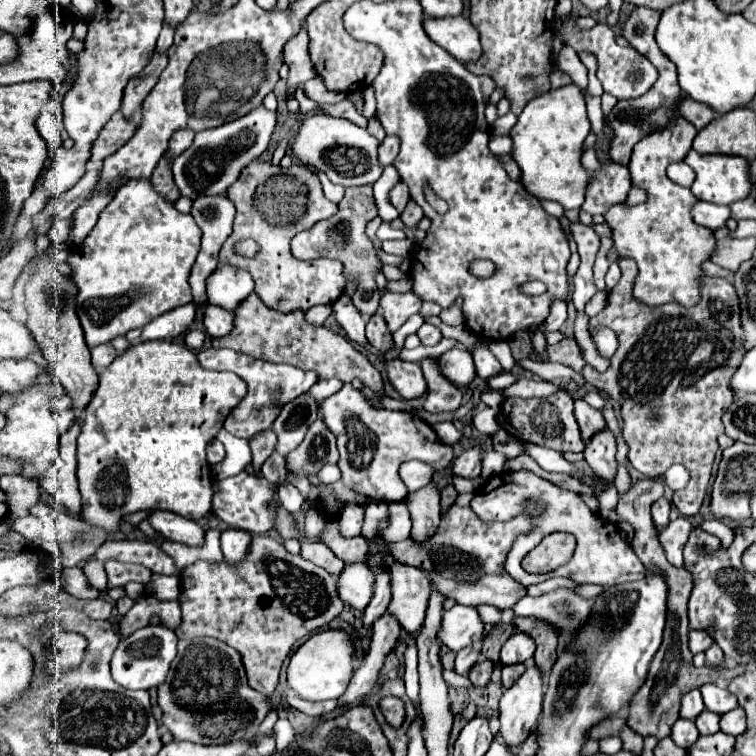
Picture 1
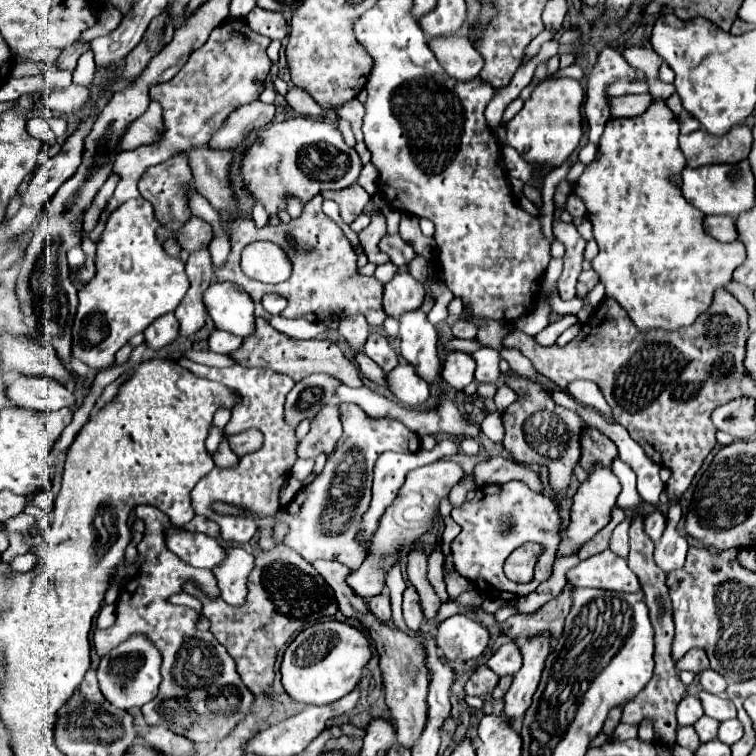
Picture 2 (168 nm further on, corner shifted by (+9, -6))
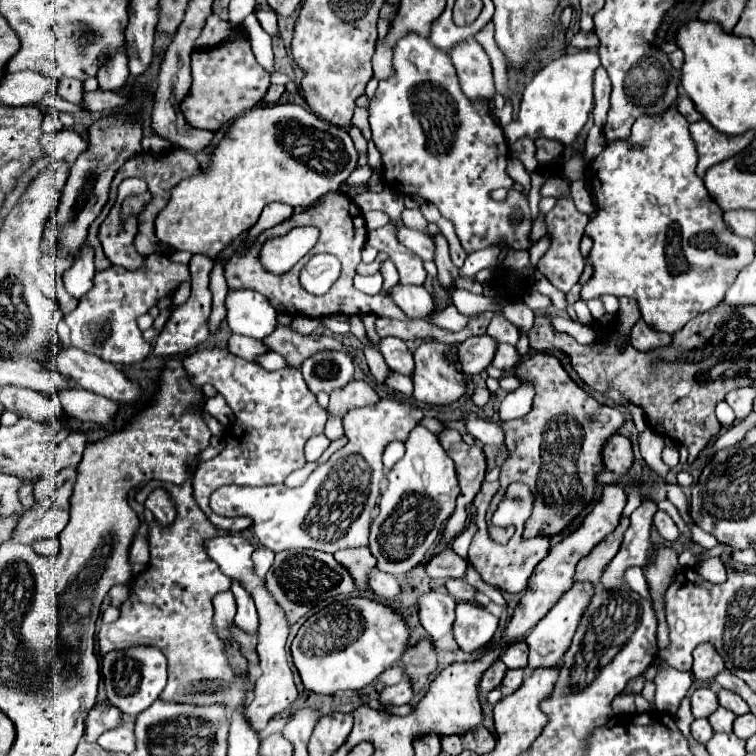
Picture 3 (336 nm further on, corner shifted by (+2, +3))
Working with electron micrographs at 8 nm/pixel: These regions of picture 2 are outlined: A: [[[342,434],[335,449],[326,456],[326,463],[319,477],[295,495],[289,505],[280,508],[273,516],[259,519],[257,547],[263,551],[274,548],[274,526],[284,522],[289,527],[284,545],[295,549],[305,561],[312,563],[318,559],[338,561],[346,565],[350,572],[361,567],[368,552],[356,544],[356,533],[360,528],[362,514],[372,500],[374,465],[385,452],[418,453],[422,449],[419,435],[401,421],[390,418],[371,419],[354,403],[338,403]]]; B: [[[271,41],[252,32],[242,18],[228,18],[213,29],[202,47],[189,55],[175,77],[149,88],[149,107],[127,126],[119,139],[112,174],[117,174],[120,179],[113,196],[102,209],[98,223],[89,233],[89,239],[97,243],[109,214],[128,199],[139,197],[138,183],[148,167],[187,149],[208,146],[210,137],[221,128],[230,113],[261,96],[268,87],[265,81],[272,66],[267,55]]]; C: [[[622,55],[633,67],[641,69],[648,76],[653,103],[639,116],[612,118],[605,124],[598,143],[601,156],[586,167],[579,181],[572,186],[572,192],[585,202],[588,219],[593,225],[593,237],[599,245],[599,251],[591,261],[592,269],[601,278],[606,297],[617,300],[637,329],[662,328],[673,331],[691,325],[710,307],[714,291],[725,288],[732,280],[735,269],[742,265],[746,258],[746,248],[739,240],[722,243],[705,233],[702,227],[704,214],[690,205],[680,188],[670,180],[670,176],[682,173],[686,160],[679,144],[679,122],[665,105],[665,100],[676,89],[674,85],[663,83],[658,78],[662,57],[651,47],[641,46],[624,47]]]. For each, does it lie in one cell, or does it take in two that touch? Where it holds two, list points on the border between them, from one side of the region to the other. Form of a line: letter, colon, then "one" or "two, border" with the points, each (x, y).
A: one
B: two, border (150, 102), (155, 101), (161, 108), (160, 135), (148, 144), (119, 151)
C: one

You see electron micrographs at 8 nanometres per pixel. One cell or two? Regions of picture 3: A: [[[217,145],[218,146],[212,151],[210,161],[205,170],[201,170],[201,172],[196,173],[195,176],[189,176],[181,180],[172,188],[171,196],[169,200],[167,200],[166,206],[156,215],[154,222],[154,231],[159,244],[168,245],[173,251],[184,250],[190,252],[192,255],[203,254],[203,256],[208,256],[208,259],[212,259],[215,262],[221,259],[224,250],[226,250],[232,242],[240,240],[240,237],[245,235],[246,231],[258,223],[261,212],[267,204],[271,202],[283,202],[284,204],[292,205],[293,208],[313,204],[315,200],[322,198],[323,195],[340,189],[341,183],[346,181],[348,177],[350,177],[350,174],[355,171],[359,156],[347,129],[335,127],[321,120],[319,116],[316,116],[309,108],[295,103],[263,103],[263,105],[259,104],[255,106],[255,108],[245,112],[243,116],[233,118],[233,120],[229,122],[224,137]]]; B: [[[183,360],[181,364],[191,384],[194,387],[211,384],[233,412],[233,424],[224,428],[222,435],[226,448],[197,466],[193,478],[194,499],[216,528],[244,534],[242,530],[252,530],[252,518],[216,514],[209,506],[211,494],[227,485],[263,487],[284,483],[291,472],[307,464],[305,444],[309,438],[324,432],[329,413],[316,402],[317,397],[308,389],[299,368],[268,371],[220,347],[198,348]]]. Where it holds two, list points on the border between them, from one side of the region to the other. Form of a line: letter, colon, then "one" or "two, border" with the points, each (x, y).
A: one
B: one

